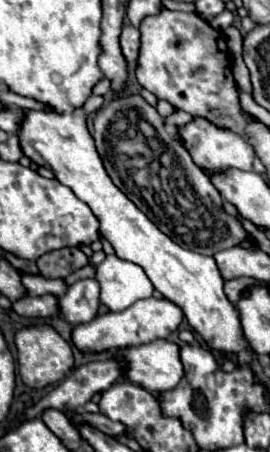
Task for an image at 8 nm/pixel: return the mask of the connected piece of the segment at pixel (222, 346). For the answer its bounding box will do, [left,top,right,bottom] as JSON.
[17,95,253,367]

